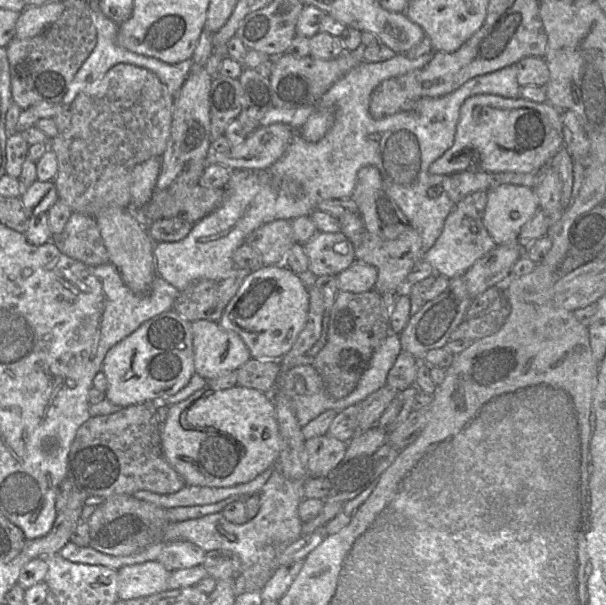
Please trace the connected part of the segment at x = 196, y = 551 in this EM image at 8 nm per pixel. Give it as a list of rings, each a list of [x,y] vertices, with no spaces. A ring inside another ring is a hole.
[[[177,540],[165,545],[157,561],[167,570],[175,571],[202,565],[206,552],[199,546],[184,540]]]

